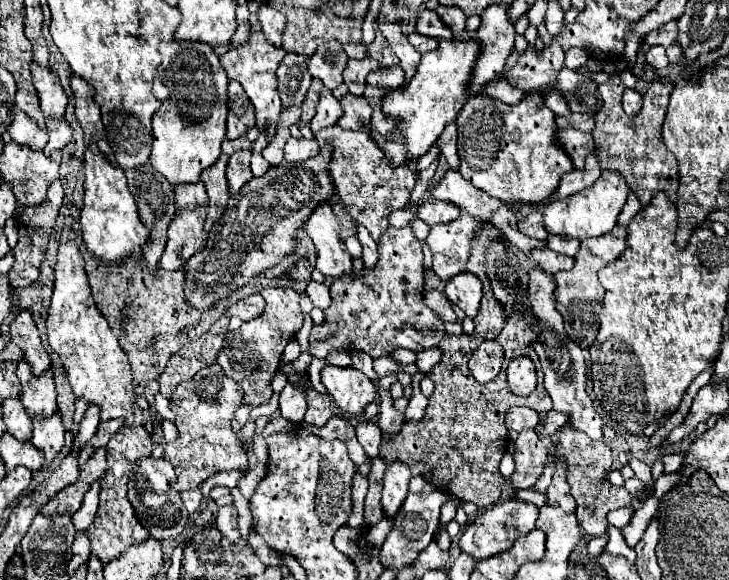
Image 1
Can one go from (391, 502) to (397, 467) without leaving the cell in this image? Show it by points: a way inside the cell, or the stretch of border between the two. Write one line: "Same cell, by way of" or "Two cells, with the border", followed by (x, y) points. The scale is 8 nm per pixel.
Same cell, by way of (395, 501), (392, 486)

